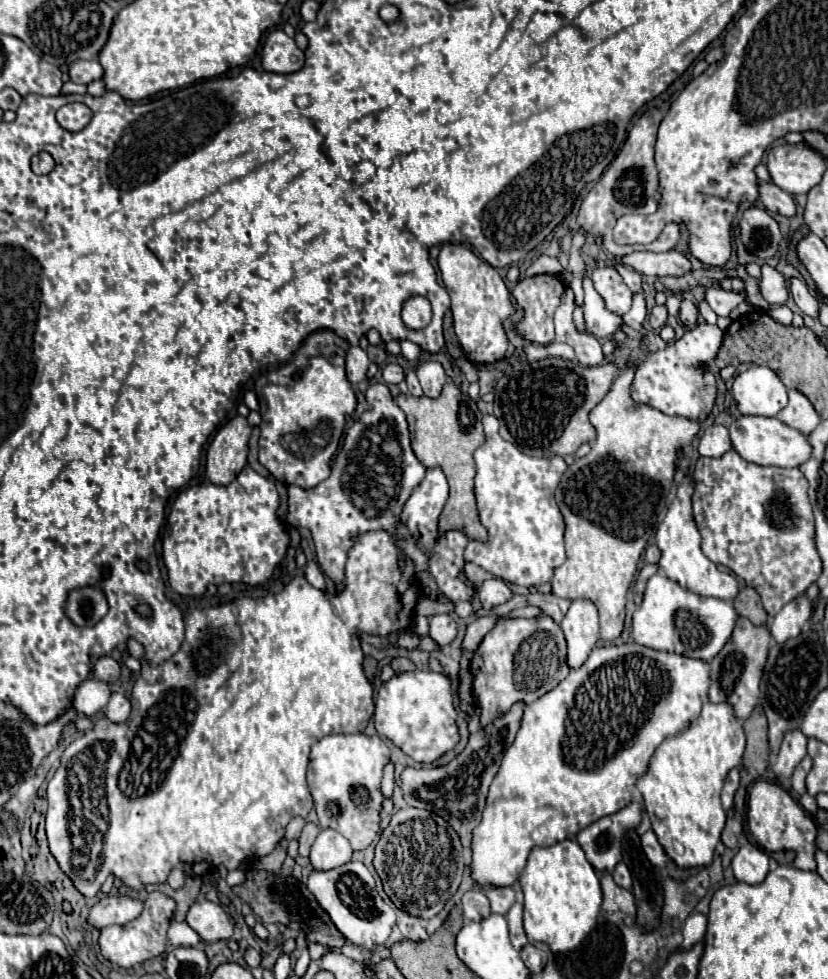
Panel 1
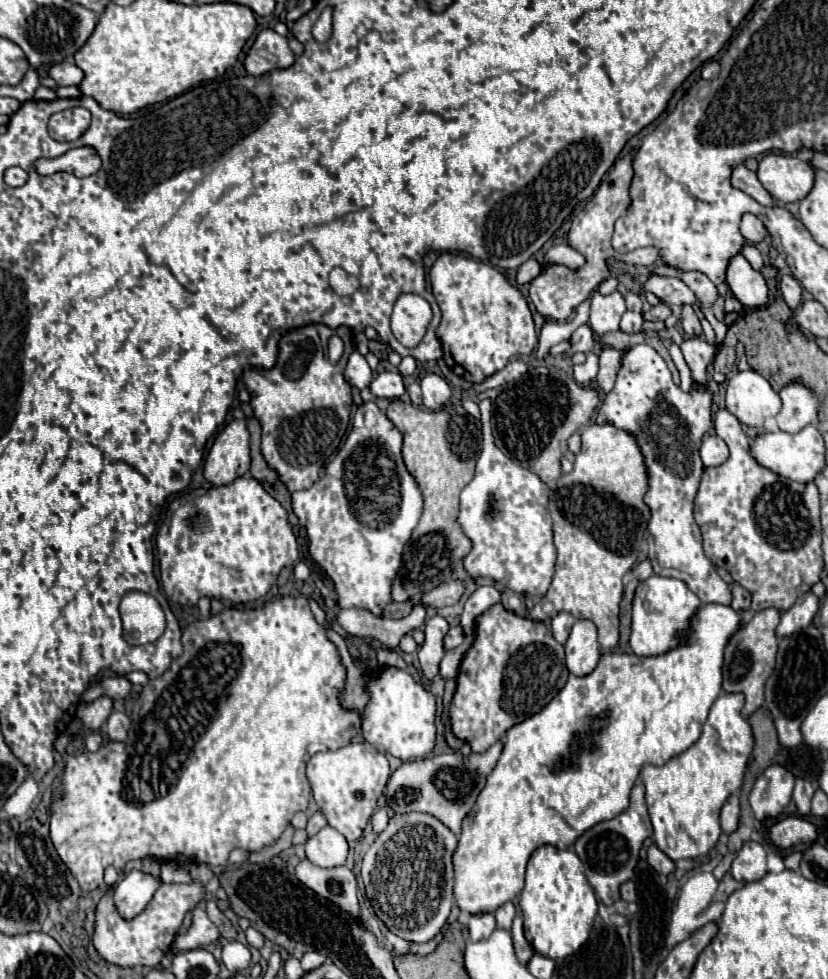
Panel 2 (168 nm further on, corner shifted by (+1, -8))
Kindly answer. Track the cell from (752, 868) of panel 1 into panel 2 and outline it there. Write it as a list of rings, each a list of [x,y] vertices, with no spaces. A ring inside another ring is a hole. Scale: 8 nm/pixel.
[[[746,841],[732,863],[732,877],[736,881],[758,881],[768,873],[766,849],[758,841]]]

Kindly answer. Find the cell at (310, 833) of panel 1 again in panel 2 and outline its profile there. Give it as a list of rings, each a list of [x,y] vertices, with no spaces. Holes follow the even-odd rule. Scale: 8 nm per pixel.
[[[318,811],[318,813],[314,813],[314,815],[308,819],[308,827],[306,827],[308,837],[310,837],[310,835],[316,835],[322,827],[326,827],[326,819],[324,819],[322,813]]]

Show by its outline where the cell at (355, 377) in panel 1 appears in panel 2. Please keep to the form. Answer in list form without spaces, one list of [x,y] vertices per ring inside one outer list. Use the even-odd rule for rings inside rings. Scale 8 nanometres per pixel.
[[[354,351],[354,353],[350,355],[348,365],[346,365],[346,371],[344,371],[344,377],[346,377],[346,381],[348,381],[352,387],[358,387],[358,389],[364,389],[364,387],[370,385],[370,381],[372,381],[372,371],[370,371],[366,359],[364,359],[358,351]]]

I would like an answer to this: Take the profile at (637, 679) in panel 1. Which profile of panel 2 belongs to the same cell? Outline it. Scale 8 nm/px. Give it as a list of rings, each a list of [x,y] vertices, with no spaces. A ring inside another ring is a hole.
[[[702,605],[698,609],[698,613],[692,619],[692,635],[688,637],[686,645],[680,645],[664,655],[656,655],[656,657],[636,657],[632,653],[606,653],[600,657],[596,669],[584,677],[578,675],[570,675],[568,683],[564,685],[564,689],[536,715],[532,715],[530,719],[524,719],[522,723],[514,725],[508,733],[506,733],[506,741],[504,741],[504,751],[498,759],[498,765],[494,767],[494,771],[488,775],[486,787],[482,789],[482,793],[476,799],[474,809],[470,811],[470,815],[464,819],[462,825],[462,835],[458,841],[458,849],[454,853],[454,899],[458,903],[458,907],[462,911],[468,913],[482,913],[482,911],[490,911],[494,913],[500,905],[504,905],[506,901],[512,901],[524,887],[524,871],[526,871],[526,863],[530,859],[530,855],[542,847],[542,845],[554,845],[558,849],[568,849],[574,845],[574,841],[588,831],[590,827],[594,827],[600,821],[606,819],[614,819],[616,815],[620,815],[626,807],[628,807],[628,799],[630,799],[630,791],[634,787],[634,781],[642,769],[642,765],[646,763],[658,763],[664,765],[668,759],[680,755],[682,751],[686,751],[692,743],[698,741],[700,733],[702,733],[702,725],[708,717],[708,709],[714,703],[714,699],[718,699],[718,695],[722,693],[722,657],[724,657],[724,647],[730,639],[730,635],[740,627],[742,623],[742,611],[734,611],[732,607],[724,607],[724,605]]]

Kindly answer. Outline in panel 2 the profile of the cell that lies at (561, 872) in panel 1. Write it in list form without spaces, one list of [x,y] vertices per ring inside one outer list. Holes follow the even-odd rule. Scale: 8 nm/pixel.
[[[552,845],[538,847],[528,861],[526,885],[520,893],[520,909],[526,939],[536,953],[550,959],[564,959],[578,951],[578,947],[586,943],[598,911],[596,893],[586,879],[578,855],[570,849],[560,851]]]

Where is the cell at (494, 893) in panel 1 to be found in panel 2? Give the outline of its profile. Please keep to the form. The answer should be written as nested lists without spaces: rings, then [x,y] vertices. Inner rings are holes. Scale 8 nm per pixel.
[[[504,903],[502,907],[496,909],[494,915],[496,915],[496,927],[498,927],[498,929],[506,929],[506,931],[510,931],[510,927],[512,927],[512,919],[514,919],[514,915],[516,915],[516,909],[514,909],[512,903]]]

